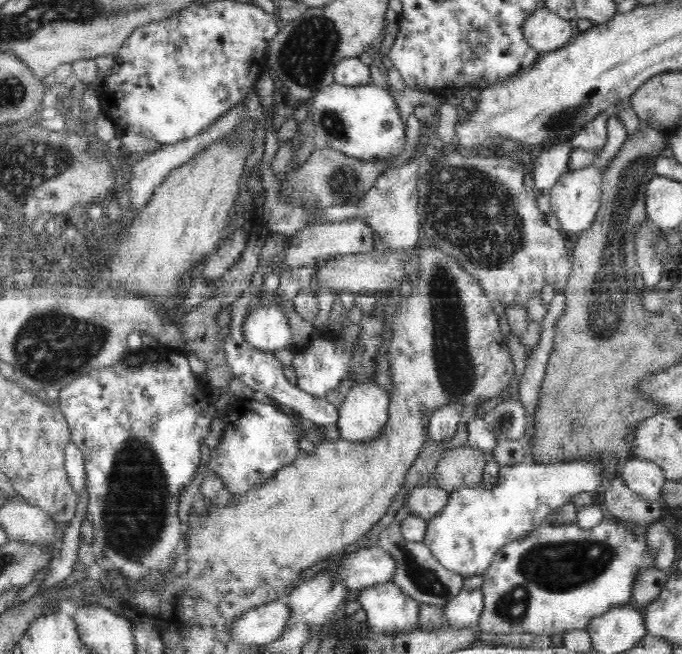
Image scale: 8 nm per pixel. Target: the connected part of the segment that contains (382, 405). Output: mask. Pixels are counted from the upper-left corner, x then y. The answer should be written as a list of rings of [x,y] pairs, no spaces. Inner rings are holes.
[[[360,382],[349,390],[338,407],[338,430],[348,442],[378,438],[388,420],[389,395],[378,383]]]

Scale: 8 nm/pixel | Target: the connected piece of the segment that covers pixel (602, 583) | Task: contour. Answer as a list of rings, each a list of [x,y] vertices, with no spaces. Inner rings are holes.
[[[608,515],[592,528],[582,528],[577,522],[562,526],[543,523],[532,529],[528,536],[508,542],[504,548],[500,548],[483,575],[481,591],[484,595],[484,609],[477,628],[480,632],[494,634],[525,632],[536,637],[542,634],[564,635],[572,630],[585,629],[596,616],[604,615],[612,608],[632,604],[635,579],[643,571],[653,568],[657,553],[649,550],[645,532],[639,536],[636,530],[633,532],[626,524],[630,523]]]

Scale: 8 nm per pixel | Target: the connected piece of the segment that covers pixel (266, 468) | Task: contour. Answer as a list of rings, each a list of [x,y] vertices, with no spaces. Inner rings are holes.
[[[236,399],[232,408],[234,418],[224,418],[226,428],[222,442],[211,452],[210,461],[203,472],[204,478],[210,474],[220,475],[220,481],[228,489],[232,498],[241,497],[250,487],[261,485],[284,465],[290,464],[299,454],[299,439],[302,425],[295,413],[288,409],[278,409],[254,399]]]

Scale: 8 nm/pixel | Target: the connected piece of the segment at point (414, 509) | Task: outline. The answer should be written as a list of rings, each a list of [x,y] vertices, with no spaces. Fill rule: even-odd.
[[[418,484],[409,490],[404,499],[404,505],[410,509],[410,514],[426,519],[438,514],[448,502],[450,492],[437,484]]]

